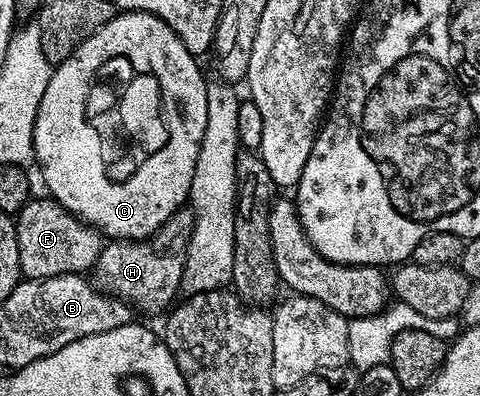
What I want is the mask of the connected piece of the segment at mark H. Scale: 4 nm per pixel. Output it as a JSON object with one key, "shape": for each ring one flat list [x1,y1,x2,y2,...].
{"shape":[[184,207,178,209,153,237,145,241,108,240,95,264,94,280,108,294,126,301,132,310,166,314,179,297,178,293,181,293,183,272,187,266,187,248,193,235,194,222,195,216,191,214,190,208]]}

